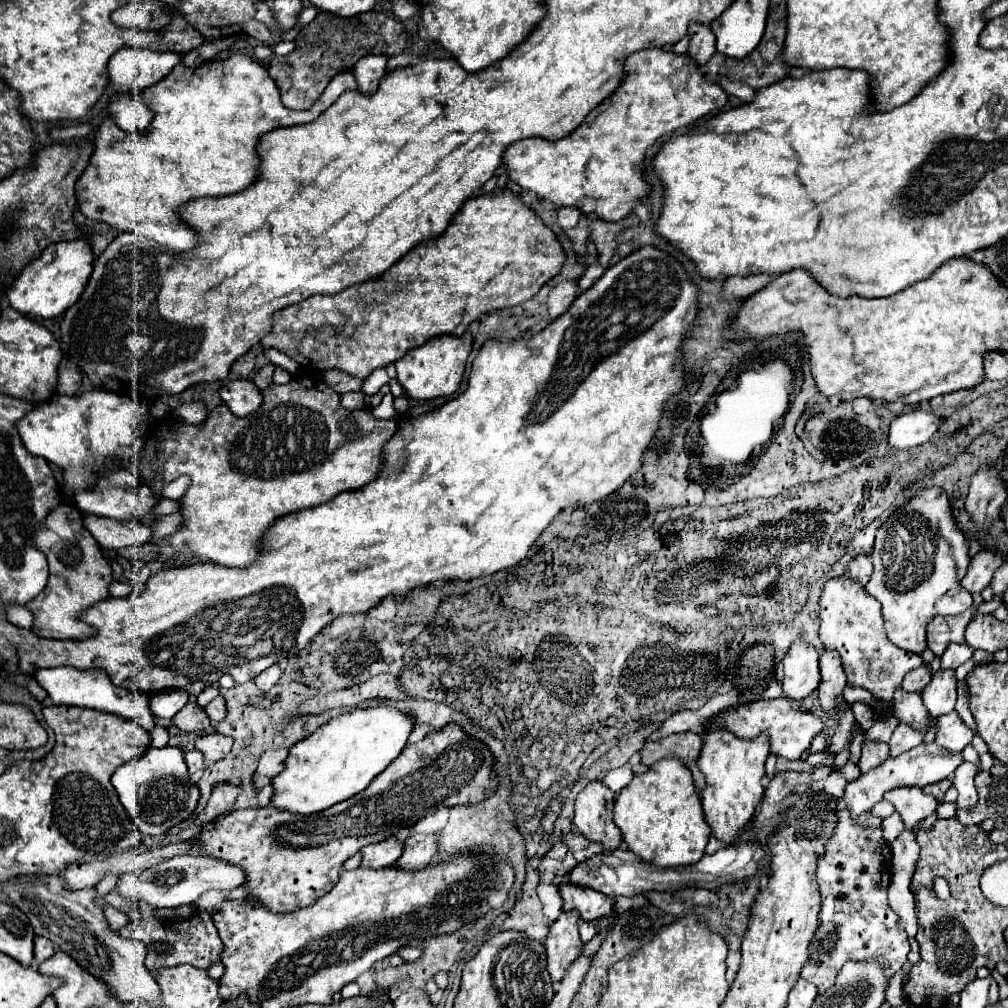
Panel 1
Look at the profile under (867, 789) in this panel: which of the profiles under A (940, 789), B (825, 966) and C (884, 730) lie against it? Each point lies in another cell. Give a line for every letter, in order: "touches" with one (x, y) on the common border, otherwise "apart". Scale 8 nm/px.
A: touches (936, 781)
B: touches (851, 817)
C: apart

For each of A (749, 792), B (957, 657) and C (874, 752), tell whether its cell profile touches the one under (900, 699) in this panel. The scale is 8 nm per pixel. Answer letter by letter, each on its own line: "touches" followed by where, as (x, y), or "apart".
A: apart
B: apart
C: apart

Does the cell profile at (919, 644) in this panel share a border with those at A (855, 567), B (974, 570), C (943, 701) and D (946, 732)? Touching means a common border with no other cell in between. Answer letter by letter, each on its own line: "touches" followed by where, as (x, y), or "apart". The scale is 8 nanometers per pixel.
A: touches (871, 572)
B: touches (963, 577)
C: apart
D: apart

